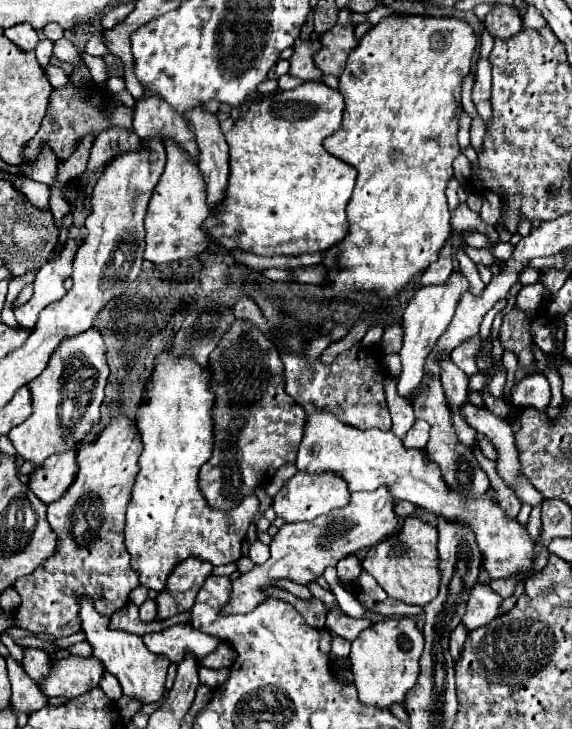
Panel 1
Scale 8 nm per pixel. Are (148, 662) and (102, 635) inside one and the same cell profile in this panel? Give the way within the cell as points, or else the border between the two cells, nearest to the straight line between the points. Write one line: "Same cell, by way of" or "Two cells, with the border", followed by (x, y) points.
Same cell, by way of (125, 646)

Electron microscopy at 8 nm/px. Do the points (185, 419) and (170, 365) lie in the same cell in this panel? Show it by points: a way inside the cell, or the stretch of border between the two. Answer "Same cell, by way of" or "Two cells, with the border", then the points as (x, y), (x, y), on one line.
Same cell, by way of (185, 415)

